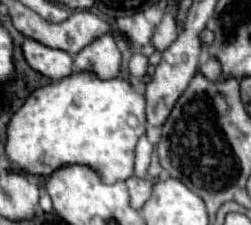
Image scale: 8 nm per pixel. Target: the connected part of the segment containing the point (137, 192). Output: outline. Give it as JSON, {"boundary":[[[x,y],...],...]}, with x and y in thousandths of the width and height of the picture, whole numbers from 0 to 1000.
{"boundary":[[[518,787],[518,796],[502,796],[502,822],[510,822],[510,840],[518,840],[518,911],[526,911],[534,929],[566,929],[574,902],[590,893],[598,858],[606,858],[614,804],[558,796],[558,787]]]}

